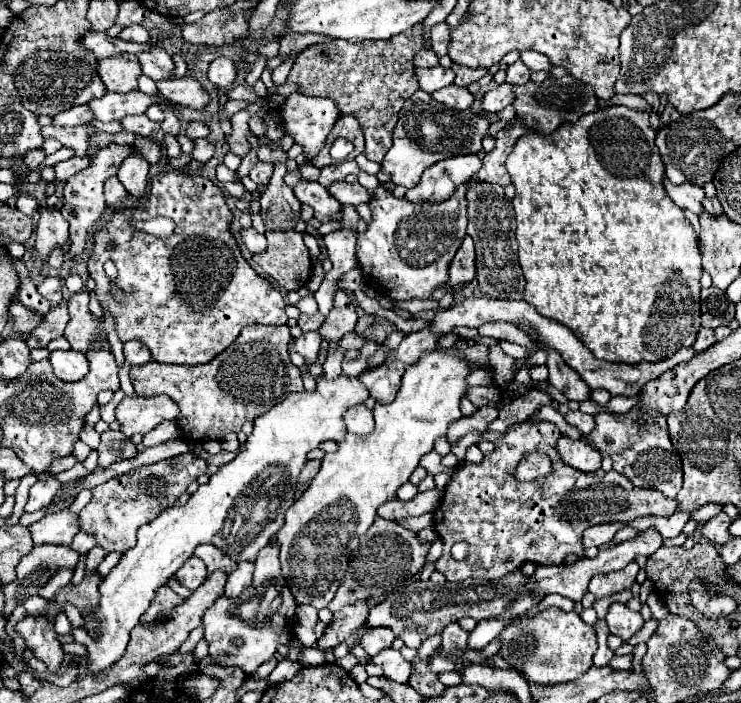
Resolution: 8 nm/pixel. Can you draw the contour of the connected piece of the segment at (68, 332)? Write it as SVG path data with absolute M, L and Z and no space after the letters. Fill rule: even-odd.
M78 292L70 296L68 300L70 322L64 330L64 338L70 342L72 350L78 350L84 354L88 352L90 344L98 344L100 338L108 338L104 330L104 320L94 318L88 304L90 304L88 292Z

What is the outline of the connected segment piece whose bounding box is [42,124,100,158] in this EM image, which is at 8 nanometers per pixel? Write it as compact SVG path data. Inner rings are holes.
M90 124L84 126L72 126L72 128L56 128L56 126L46 126L42 128L42 136L44 138L56 138L62 146L72 148L76 156L86 158L88 156L88 148L90 148L90 138L94 134L98 134L100 130L96 130Z

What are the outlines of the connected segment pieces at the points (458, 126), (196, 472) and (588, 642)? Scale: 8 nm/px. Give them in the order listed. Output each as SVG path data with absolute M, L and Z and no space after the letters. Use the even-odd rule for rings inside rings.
M416 90L398 114L398 124L392 134L394 142L382 160L382 172L390 174L394 184L414 188L428 166L458 154L476 154L482 148L482 138L488 126L490 122L480 112L474 112L472 108L462 112L450 110L444 104L432 100L428 92ZM423 148L428 148L428 151ZM430 148L434 148L434 152L430 152Z
M190 452L180 454L156 464L140 466L130 474L114 476L108 482L92 490L92 500L78 514L80 530L94 536L96 544L110 552L126 552L136 544L136 532L142 524L154 520L162 510L174 506L178 498L186 492L190 482L206 472L206 462L194 458Z
M550 606L536 616L514 620L498 634L498 640L502 642L498 656L502 656L510 668L520 672L526 680L542 686L578 680L592 666L592 656L598 648L594 628L576 612L564 612L556 606Z

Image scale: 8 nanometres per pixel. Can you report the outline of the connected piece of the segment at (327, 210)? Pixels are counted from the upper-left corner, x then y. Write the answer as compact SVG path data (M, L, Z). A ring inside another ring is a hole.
M300 180L294 186L294 194L302 204L308 204L314 208L314 218L318 222L322 222L322 224L334 222L332 216L338 214L338 200L334 200L322 184Z

